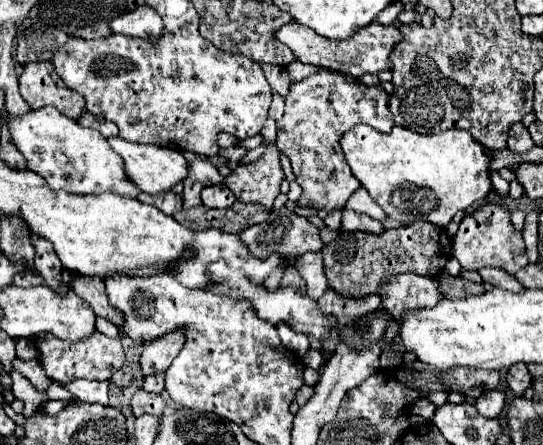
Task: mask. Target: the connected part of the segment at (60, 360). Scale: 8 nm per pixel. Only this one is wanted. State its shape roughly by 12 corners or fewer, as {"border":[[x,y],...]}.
{"border":[[35,337],[45,375],[103,381],[123,367],[119,339]]}

